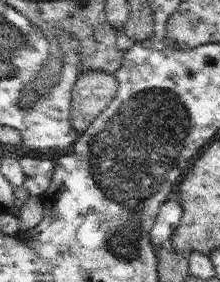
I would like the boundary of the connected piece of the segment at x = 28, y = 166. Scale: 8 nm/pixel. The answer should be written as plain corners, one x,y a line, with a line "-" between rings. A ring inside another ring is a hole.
21,157
18,159
24,172
24,188
33,196
40,197
49,189
55,170
53,159

